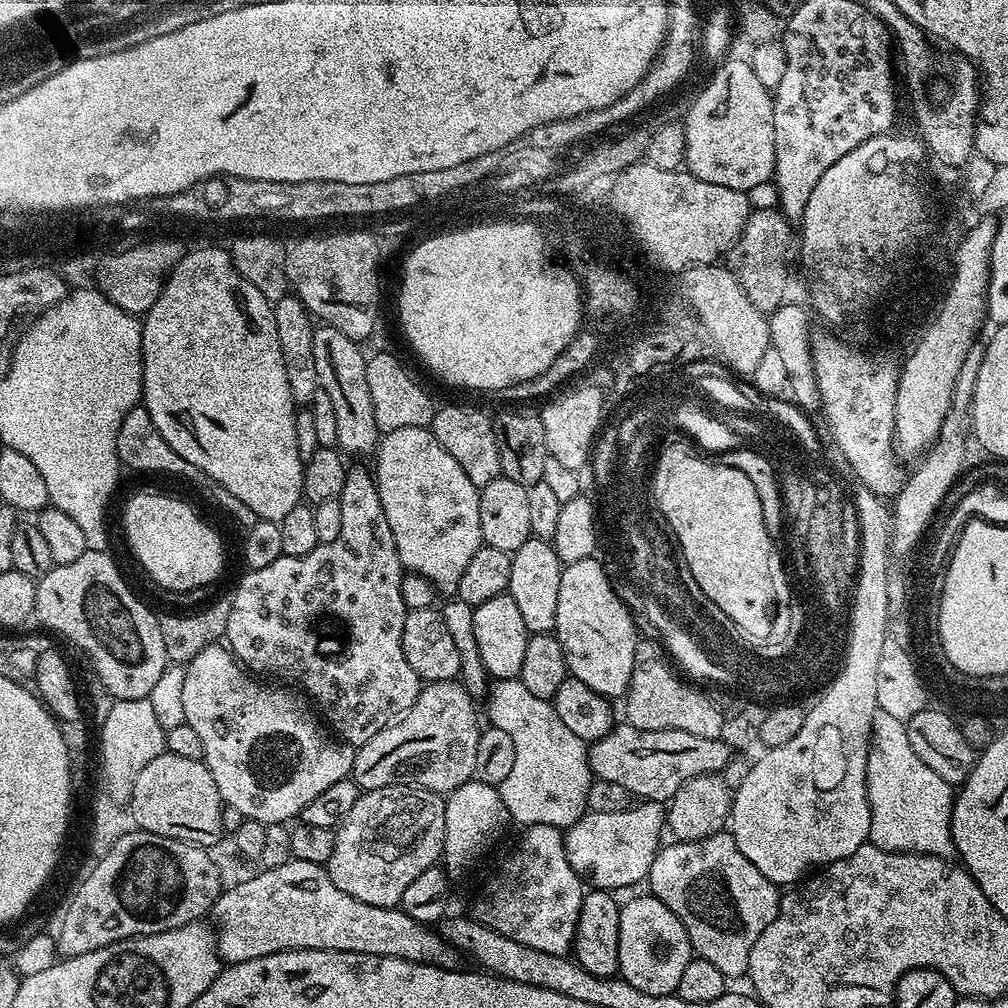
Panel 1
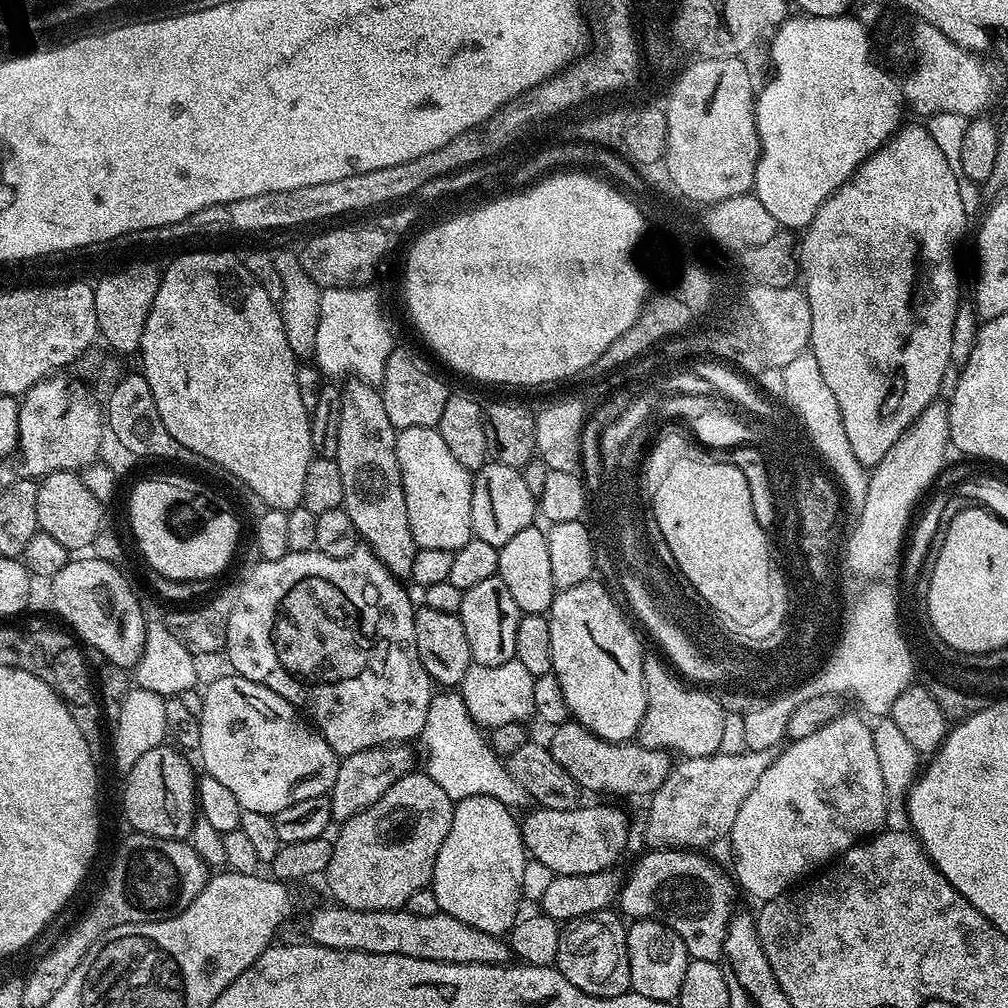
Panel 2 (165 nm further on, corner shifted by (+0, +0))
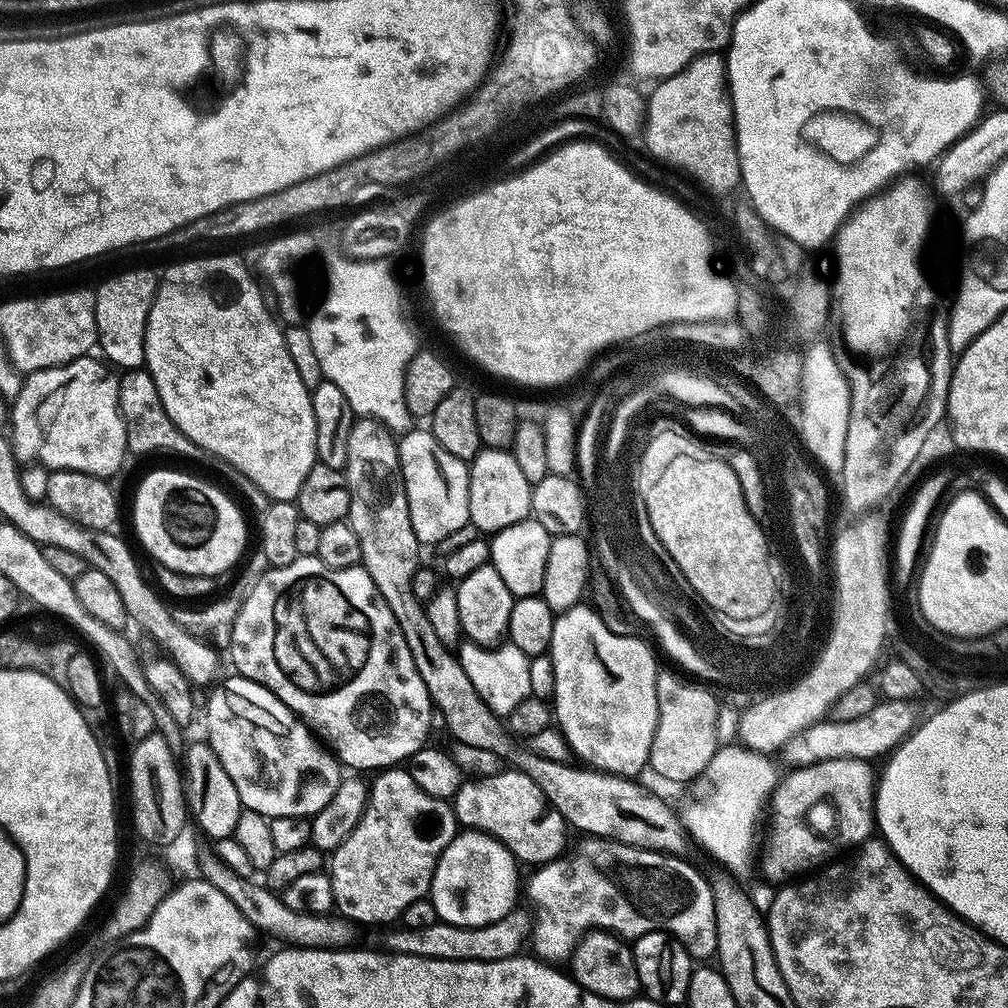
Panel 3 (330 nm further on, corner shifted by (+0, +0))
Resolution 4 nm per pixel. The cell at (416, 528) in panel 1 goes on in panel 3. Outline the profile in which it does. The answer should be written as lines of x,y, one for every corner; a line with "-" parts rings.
409,430
399,437
400,469
406,486
406,502
410,506
410,526
414,526
414,534
420,539
421,545
440,544
451,538
455,532
469,527
470,490
468,489
469,465
465,461
454,458
450,450
442,450
430,430
416,432

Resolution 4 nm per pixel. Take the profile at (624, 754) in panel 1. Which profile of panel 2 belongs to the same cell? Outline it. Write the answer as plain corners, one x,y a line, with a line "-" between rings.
569,718
551,729
552,741
546,746
552,751
554,762
574,778
574,782
585,793
609,792
612,796
651,797
653,792
666,782
674,767
674,760
665,750
654,750
635,742
610,742
600,740
589,728

